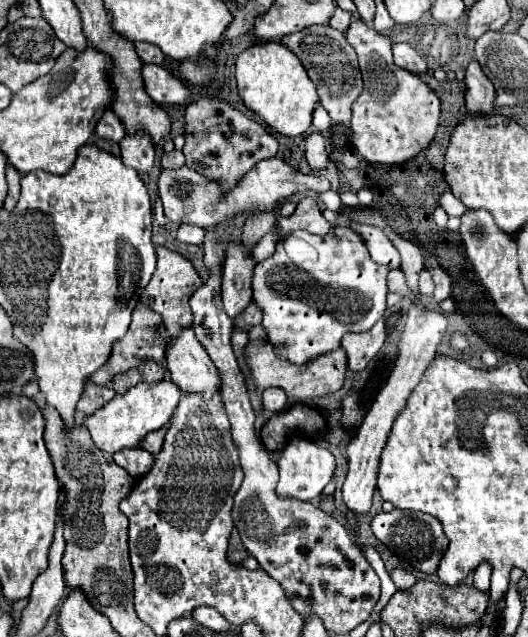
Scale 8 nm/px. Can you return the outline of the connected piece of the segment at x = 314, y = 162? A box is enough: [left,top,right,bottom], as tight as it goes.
[305,132,327,172]

